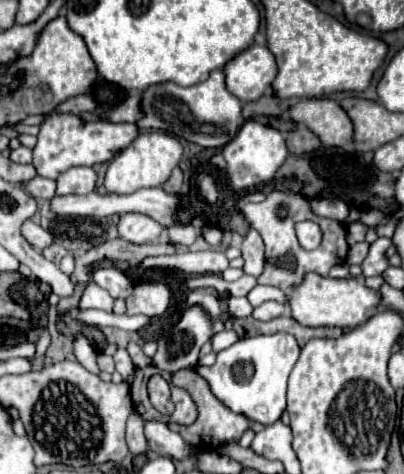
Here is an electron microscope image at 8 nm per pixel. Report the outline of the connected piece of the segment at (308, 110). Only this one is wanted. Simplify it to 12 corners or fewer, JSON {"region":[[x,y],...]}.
{"region":[[302,99],[290,117],[352,153],[354,127],[332,99]]}

